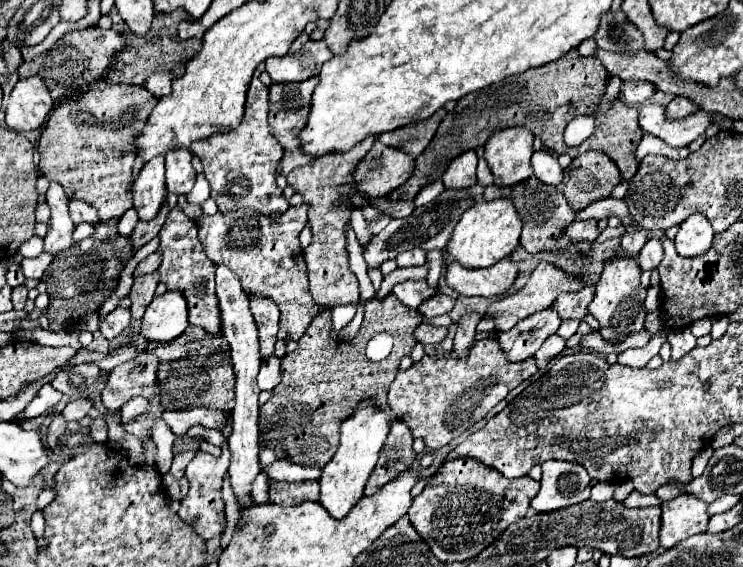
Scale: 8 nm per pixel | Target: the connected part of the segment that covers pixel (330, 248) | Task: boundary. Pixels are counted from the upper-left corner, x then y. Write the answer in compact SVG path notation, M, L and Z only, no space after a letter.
M368 137L356 143L352 151L346 153L332 153L332 155L322 155L320 159L310 161L308 165L296 167L288 175L288 183L304 195L304 203L308 203L308 223L312 229L312 243L304 249L306 265L308 265L308 277L310 277L310 295L312 299L322 305L322 307L336 307L344 303L356 303L360 299L358 295L358 279L348 267L348 253L346 253L346 235L344 235L344 225L350 219L352 205L342 203L339 207L333 206L334 201L340 197L336 191L338 185L348 183L354 187L352 171L356 163L368 153L368 147L372 147L376 139Z

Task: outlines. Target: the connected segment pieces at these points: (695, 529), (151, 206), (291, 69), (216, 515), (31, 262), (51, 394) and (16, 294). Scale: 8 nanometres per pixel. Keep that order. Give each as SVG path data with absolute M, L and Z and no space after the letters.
M682 493L662 505L662 519L660 519L660 547L670 549L680 539L688 535L704 533L710 515L706 513L706 503L696 499L692 493Z
M164 155L150 159L138 173L132 183L134 209L142 221L150 221L160 205L166 199L166 183L164 183Z
M306 41L298 53L284 55L284 57L268 57L264 61L266 73L272 77L272 83L292 83L292 81L306 81L320 73L320 67L330 61L334 55L328 51L324 41Z
M222 449L220 457L212 457L210 453L198 451L198 455L188 463L186 477L190 481L188 495L180 501L178 515L182 521L192 523L196 533L204 539L212 539L222 535L222 523L224 523L224 501L222 501L222 481L228 473L230 465L230 449Z
M40 253L38 257L34 257L34 259L24 259L22 261L22 271L24 271L24 275L26 277L36 277L36 279L40 279L42 277L42 273L46 271L46 267L52 263L52 255L50 253Z
M50 383L42 385L42 389L36 393L36 397L32 399L32 403L16 417L16 419L32 419L32 417L38 417L38 415L44 415L46 411L50 411L58 401L62 399L62 393L56 391Z
M24 285L14 287L14 291L12 291L12 303L14 303L16 311L24 309L24 305L26 305L26 293L28 293L28 289Z

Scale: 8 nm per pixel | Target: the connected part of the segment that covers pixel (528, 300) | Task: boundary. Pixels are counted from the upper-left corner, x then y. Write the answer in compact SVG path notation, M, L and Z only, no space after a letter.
M540 263L540 265L532 271L528 283L526 283L520 291L512 293L512 295L506 295L506 297L502 297L502 299L498 299L498 301L494 301L494 303L488 307L486 315L492 315L492 317L496 319L496 329L498 329L498 331L508 331L508 329L512 329L520 319L524 319L524 317L528 317L528 315L532 315L532 313L536 313L536 311L542 311L542 309L550 307L560 293L564 293L564 291L580 291L584 285L586 285L586 277L568 275L566 271L562 271L560 267L556 267L556 265L552 265L552 263Z

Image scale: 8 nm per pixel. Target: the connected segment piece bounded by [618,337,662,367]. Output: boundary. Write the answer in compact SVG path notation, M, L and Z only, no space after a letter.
M652 337L646 347L622 351L622 353L618 355L618 363L628 365L628 367L644 367L644 365L658 353L660 345L662 345L662 337Z

